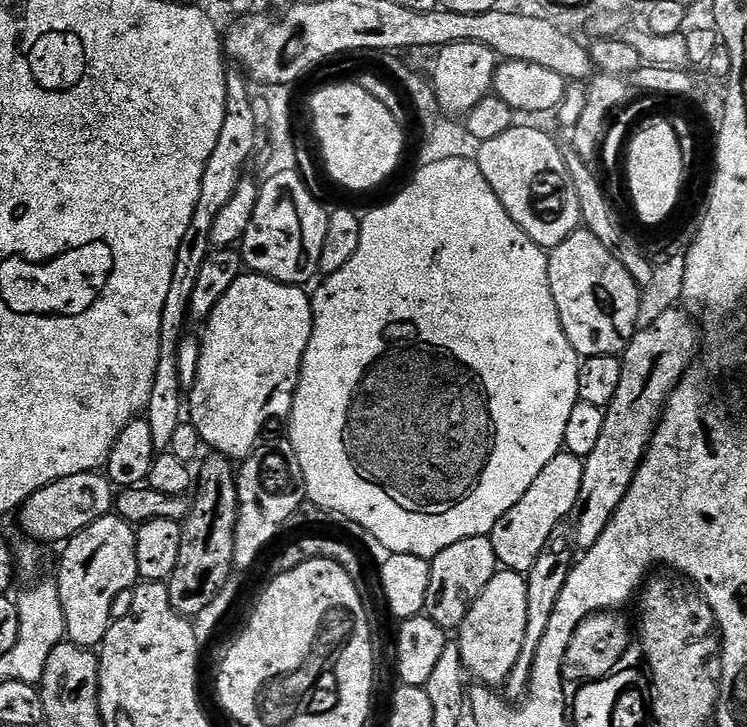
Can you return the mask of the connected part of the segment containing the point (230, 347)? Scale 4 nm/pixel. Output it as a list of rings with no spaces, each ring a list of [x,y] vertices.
[[[242,274],[234,282],[234,286],[230,286],[230,290],[226,292],[218,302],[218,306],[214,308],[211,315],[206,321],[204,336],[200,343],[200,361],[198,362],[197,378],[194,382],[190,395],[186,400],[186,412],[190,415],[190,422],[198,430],[201,441],[205,445],[212,447],[213,453],[221,456],[227,456],[233,462],[243,462],[256,451],[261,443],[262,437],[265,435],[264,427],[271,420],[287,421],[292,415],[292,403],[294,402],[294,394],[296,393],[296,384],[300,380],[300,367],[302,366],[302,358],[306,354],[306,348],[312,337],[312,297],[303,287],[294,284],[280,284],[276,280],[271,280],[265,276],[257,276],[255,274]]]

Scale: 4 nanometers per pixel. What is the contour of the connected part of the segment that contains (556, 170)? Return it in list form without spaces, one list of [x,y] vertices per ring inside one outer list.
[[[514,126],[506,134],[498,134],[498,138],[483,141],[474,159],[506,214],[538,247],[551,250],[581,227],[578,195],[562,148],[542,129],[520,127]]]

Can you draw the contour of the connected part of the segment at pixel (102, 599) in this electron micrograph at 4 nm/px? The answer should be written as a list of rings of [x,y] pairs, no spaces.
[[[109,514],[73,536],[63,545],[62,551],[54,583],[66,618],[67,643],[99,649],[114,619],[112,607],[116,599],[124,591],[127,593],[138,580],[136,528],[121,516]]]

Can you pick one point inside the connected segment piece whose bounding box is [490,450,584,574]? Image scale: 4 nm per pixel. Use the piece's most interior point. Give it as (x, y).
(521, 534)

